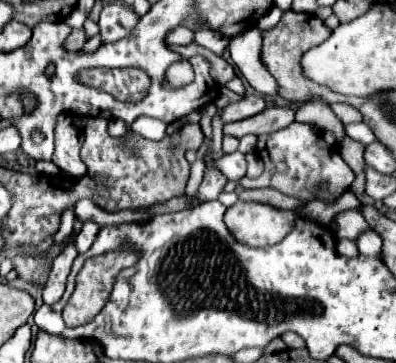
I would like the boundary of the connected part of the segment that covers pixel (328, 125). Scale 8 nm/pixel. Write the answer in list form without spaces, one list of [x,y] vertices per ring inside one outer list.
[[[319,98],[309,100],[305,106],[299,108],[299,120],[307,122],[307,124],[315,124],[325,132],[331,132],[335,136],[335,140],[337,140],[337,146],[347,138],[343,122],[333,114],[329,104],[325,104]]]

